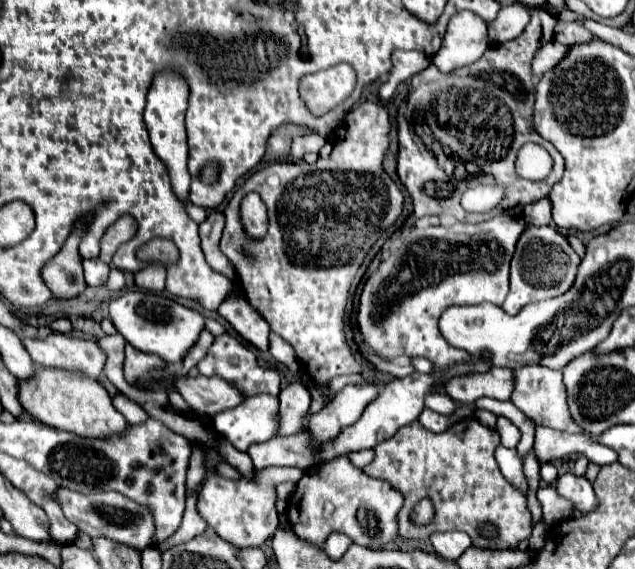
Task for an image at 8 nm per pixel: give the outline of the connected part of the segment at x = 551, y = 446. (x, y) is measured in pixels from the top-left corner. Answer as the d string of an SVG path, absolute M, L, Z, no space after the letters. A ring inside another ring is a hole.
M536 425L536 437L534 437L534 455L538 463L552 463L556 459L562 459L572 453L584 453L590 463L596 465L608 465L616 461L616 453L608 447L598 445L588 435L580 433L562 433L550 427Z

